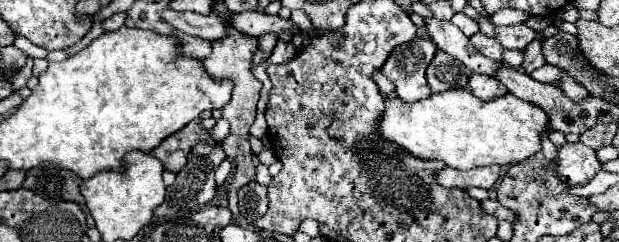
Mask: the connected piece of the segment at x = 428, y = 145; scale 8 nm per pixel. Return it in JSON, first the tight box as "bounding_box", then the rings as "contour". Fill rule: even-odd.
{"bounding_box":[377,89,549,169],"contour":[[[467,89],[431,93],[429,97],[405,103],[399,97],[385,97],[385,111],[377,121],[381,139],[399,145],[419,159],[439,159],[453,169],[471,169],[485,165],[519,163],[541,149],[539,133],[549,125],[543,109],[511,93],[481,101]]]}

